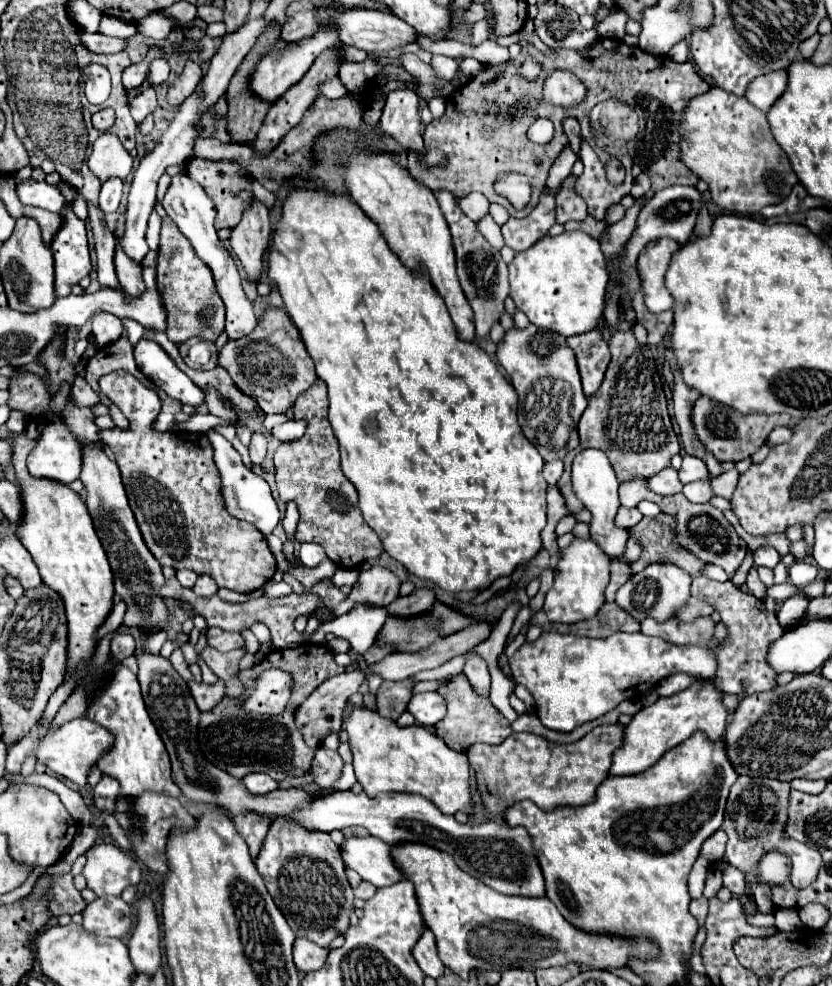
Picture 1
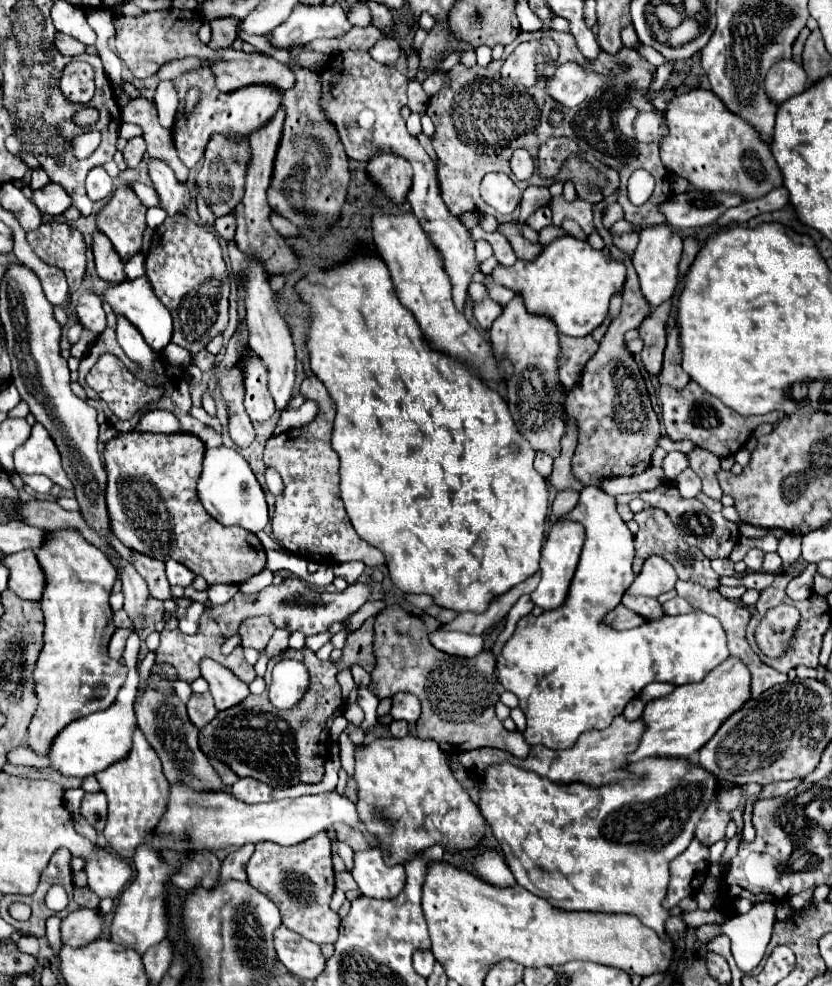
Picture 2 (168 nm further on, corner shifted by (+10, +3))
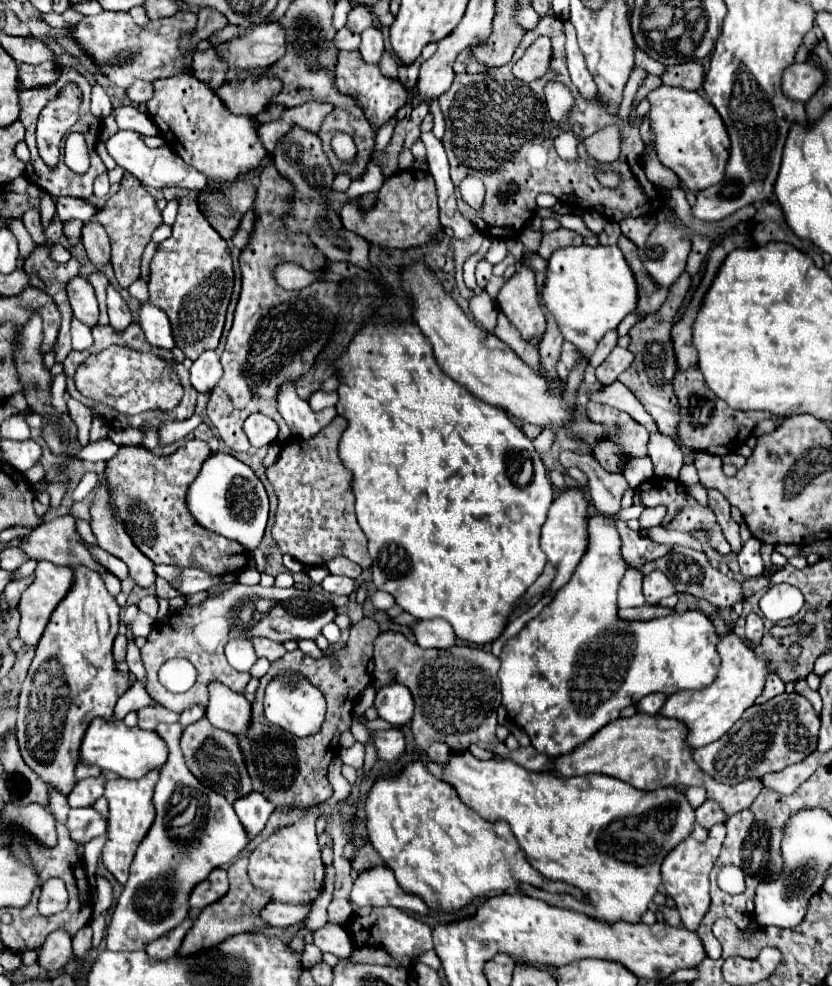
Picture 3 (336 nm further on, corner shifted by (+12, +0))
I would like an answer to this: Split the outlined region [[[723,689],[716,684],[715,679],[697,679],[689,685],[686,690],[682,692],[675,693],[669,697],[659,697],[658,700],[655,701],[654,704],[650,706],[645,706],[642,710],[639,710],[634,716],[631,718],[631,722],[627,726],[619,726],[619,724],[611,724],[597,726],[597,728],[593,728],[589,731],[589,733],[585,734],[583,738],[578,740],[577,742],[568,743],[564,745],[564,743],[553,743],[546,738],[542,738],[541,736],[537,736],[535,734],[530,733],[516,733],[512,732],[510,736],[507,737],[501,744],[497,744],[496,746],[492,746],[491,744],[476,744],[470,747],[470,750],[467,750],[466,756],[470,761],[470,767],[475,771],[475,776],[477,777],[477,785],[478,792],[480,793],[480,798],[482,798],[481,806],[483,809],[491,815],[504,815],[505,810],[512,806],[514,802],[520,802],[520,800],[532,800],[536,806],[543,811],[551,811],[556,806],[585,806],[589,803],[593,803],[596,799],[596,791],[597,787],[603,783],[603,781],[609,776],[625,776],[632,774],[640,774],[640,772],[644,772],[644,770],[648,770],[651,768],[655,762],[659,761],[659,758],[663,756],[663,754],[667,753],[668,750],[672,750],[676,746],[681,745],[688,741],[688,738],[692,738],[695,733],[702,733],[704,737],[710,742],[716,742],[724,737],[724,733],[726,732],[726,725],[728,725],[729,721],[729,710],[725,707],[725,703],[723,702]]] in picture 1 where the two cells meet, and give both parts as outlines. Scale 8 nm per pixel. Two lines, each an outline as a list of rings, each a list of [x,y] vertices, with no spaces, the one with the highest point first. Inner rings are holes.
[[[697,679],[686,690],[669,697],[659,697],[654,704],[643,707],[624,727],[624,743],[615,751],[610,776],[640,774],[648,770],[668,750],[685,743],[695,733],[702,733],[710,742],[722,739],[729,721],[723,695],[723,689],[715,679]]]
[[[611,724],[603,725],[603,726],[597,726],[597,728],[593,728],[589,731],[589,733],[585,734],[583,738],[578,740],[577,742],[568,743],[564,745],[564,743],[553,743],[550,740],[547,740],[546,738],[542,738],[541,736],[537,736],[535,734],[530,733],[516,733],[512,732],[510,736],[507,737],[501,744],[497,744],[496,746],[492,746],[491,744],[476,744],[472,745],[470,747],[470,750],[467,750],[466,756],[468,756],[468,759],[470,761],[470,767],[475,771],[475,776],[477,777],[477,785],[478,785],[478,792],[480,793],[480,798],[482,798],[481,806],[483,809],[486,809],[486,811],[491,815],[504,815],[505,810],[509,808],[509,806],[512,806],[514,802],[520,802],[520,800],[532,800],[536,806],[543,810],[543,811],[551,811],[556,806],[585,806],[589,803],[593,803],[596,799],[596,791],[597,787],[603,783],[603,781],[610,776],[610,769],[613,764],[613,757],[615,754],[615,751],[619,750],[623,746],[625,739],[625,732],[624,732],[624,726],[619,726],[619,724]]]

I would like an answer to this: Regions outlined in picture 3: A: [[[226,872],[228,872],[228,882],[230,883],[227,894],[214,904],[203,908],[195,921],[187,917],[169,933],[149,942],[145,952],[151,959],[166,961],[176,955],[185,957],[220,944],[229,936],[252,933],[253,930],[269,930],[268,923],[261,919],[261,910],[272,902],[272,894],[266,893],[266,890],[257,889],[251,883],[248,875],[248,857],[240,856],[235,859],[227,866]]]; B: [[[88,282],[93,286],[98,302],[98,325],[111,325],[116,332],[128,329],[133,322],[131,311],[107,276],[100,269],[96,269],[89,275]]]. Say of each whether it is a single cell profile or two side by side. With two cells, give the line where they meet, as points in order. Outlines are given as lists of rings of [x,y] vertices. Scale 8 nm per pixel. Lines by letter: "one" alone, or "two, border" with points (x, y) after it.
A: two, border (194, 921), (182, 939), (180, 947), (176, 951), (177, 954)
B: two, border (109, 283), (106, 286), (105, 303), (110, 324)

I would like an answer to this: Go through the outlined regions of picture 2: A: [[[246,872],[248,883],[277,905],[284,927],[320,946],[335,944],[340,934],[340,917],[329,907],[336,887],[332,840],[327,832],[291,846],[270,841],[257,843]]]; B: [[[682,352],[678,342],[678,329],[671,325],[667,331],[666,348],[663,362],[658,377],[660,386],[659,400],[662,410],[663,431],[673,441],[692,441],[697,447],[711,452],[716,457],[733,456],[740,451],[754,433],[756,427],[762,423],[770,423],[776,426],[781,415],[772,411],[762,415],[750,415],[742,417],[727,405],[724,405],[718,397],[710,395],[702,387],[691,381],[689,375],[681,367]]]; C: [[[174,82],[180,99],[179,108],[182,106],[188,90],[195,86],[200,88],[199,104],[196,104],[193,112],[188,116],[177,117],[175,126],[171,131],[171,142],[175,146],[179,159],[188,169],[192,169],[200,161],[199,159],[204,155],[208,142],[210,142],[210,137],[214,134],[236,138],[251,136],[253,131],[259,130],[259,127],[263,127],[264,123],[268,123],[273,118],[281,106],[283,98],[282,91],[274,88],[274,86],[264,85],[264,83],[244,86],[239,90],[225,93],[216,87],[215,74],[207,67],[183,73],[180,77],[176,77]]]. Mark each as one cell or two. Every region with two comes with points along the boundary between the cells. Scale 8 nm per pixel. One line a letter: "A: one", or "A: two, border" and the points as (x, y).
A: one
B: two, border (690, 380), (679, 389), (667, 385), (661, 386)
C: one

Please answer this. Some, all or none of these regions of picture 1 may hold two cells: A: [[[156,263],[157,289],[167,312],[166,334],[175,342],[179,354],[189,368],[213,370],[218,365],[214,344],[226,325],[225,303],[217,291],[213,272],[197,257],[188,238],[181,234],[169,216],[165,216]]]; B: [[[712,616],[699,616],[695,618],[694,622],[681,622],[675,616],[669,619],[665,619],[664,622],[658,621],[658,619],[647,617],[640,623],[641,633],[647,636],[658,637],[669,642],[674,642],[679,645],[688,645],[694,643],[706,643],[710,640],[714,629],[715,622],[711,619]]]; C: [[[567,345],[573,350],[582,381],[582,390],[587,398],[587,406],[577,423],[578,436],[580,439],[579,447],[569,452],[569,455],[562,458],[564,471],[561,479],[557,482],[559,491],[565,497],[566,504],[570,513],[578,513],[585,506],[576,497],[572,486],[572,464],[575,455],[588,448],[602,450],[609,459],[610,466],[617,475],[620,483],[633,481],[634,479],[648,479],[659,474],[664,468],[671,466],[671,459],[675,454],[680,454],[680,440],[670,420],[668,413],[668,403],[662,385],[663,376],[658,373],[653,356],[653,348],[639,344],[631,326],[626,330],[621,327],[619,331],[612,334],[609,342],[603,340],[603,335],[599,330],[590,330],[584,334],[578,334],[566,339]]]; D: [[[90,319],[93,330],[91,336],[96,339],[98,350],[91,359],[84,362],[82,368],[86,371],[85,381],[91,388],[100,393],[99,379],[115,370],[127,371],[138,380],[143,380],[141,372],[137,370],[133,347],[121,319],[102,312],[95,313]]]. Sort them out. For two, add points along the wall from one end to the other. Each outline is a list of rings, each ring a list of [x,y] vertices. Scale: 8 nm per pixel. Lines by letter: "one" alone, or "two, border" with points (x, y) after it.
A: two, border (214, 342), (193, 336), (177, 346)
B: one
C: two, border (608, 342), (610, 359), (602, 382), (595, 391), (586, 396)
D: two, border (124, 331), (115, 340), (98, 347)

